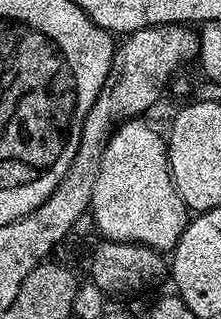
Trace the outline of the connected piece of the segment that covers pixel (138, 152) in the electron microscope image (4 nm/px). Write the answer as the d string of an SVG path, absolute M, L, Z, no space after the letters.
M141 119L123 121L109 134L95 191L91 191L89 213L106 241L126 241L172 251L185 230L187 210L169 170L166 138L143 122Z

